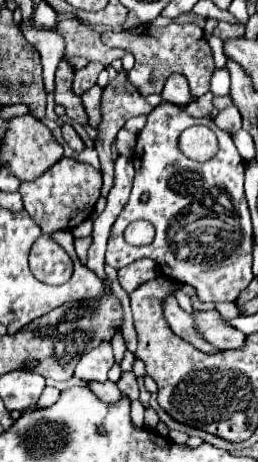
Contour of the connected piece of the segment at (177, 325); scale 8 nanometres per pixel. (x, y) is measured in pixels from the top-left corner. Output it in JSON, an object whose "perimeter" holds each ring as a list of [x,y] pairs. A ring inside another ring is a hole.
{"perimeter":[[[169,296],[169,298],[165,300],[165,318],[167,318],[167,322],[169,322],[169,328],[171,328],[177,336],[181,336],[183,340],[187,340],[191,346],[195,346],[197,350],[201,350],[201,352],[205,352],[205,354],[215,354],[215,352],[219,352],[215,346],[211,346],[207,340],[201,338],[199,330],[193,326],[191,314],[187,314],[187,312],[183,312],[183,310],[179,308],[175,296]]]}

